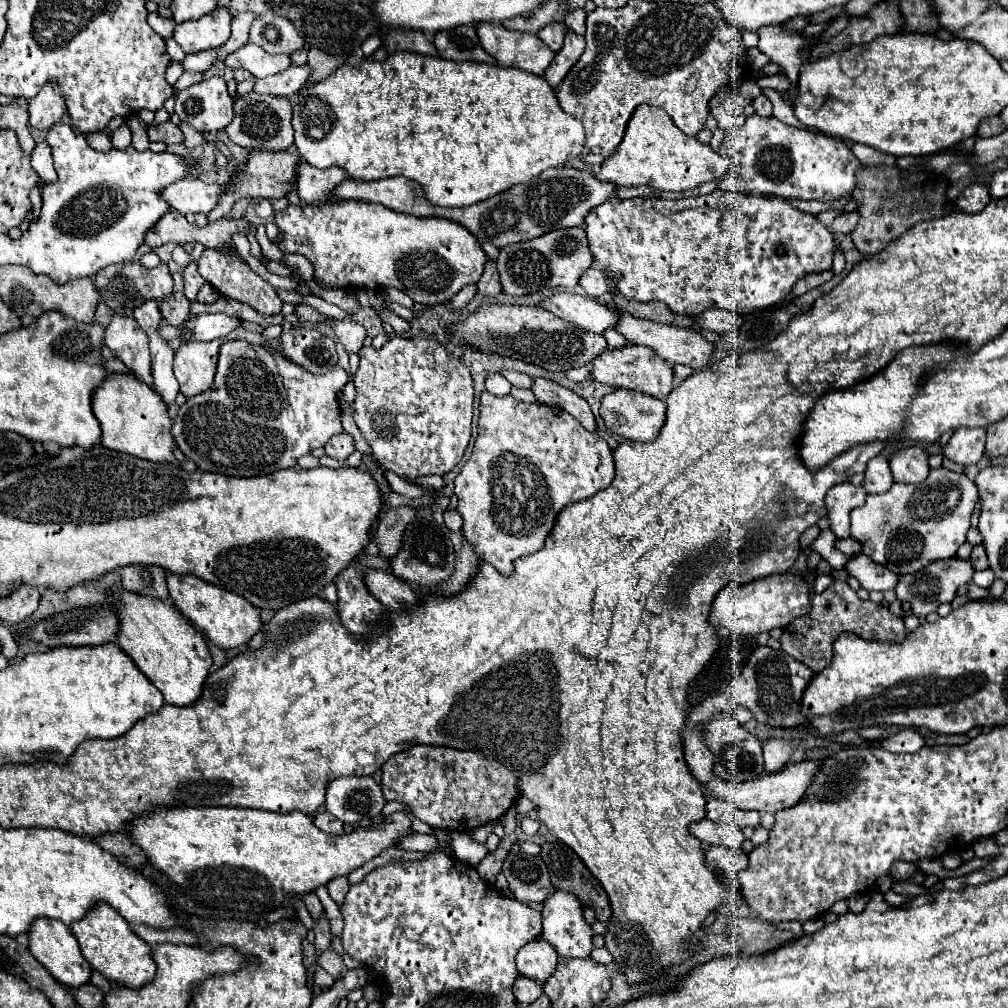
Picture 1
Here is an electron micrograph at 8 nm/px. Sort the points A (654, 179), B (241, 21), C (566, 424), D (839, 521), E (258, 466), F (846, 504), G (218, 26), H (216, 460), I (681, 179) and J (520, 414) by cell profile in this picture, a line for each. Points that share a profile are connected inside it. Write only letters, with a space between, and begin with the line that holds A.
A I
B
C J
D F
E H
G

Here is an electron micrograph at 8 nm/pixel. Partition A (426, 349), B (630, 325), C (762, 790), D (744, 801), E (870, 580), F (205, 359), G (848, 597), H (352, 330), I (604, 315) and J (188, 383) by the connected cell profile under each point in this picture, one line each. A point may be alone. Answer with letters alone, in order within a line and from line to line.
A
B
C D
E
F J
G
H
I

